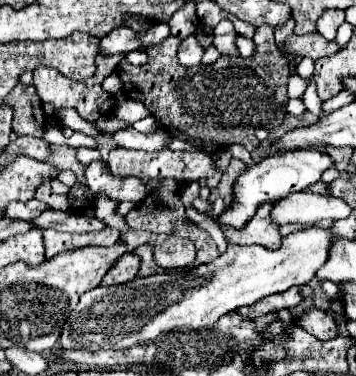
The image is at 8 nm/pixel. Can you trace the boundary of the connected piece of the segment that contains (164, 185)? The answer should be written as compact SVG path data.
M162 179L158 183L158 187L142 201L138 203L126 217L124 221L128 223L128 227L132 229L144 229L144 231L150 231L150 233L172 233L172 235L180 235L184 239L190 239L194 245L196 245L196 265L200 263L210 263L218 257L218 249L216 249L216 243L212 241L212 237L198 229L186 215L186 207L180 199L180 191L182 191L182 183L176 181L176 179Z

